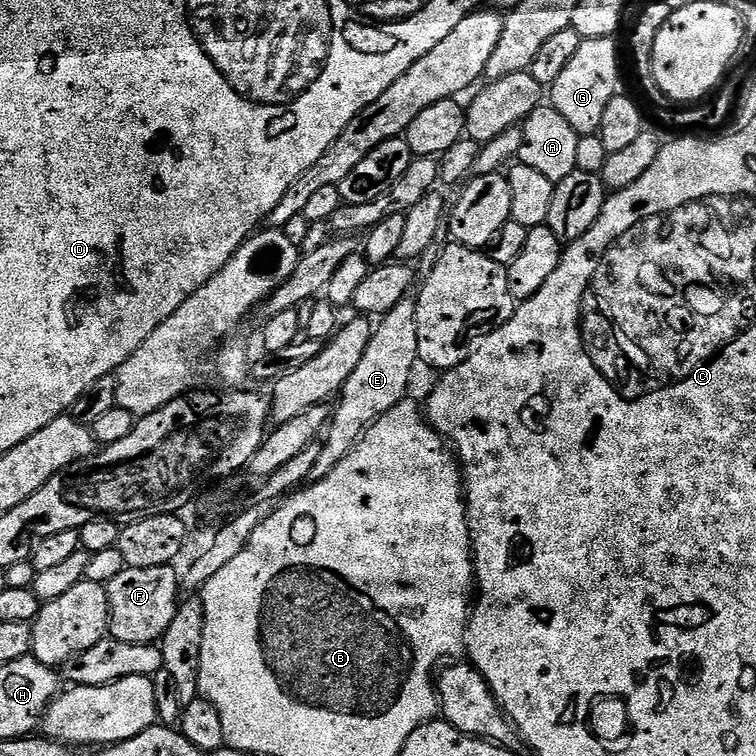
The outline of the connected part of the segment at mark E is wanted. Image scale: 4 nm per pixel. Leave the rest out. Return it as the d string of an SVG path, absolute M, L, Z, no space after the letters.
M409 298L398 302L394 310L379 317L372 329L370 346L366 354L358 361L354 374L344 383L338 393L340 405L334 408L322 436L318 462L314 462L311 474L313 481L326 478L342 458L346 458L356 449L356 443L365 432L382 418L394 406L398 406L409 395L408 383L412 380L412 371L418 368L418 322L416 321L416 302Z

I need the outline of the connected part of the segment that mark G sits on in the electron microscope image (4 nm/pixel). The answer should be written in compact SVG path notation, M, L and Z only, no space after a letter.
M612 38L597 40L581 39L578 54L566 65L566 70L558 74L558 78L550 86L550 104L574 126L581 136L591 136L599 129L602 114L610 98L618 95L616 88L620 84L620 56L616 53L617 41Z

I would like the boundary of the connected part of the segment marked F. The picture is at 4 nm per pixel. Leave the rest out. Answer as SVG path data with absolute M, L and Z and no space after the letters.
M172 564L145 568L126 566L122 574L118 574L118 578L108 583L108 631L111 639L135 644L156 644L162 639L170 622L174 622L174 618L180 612L182 603L182 576L174 569Z

